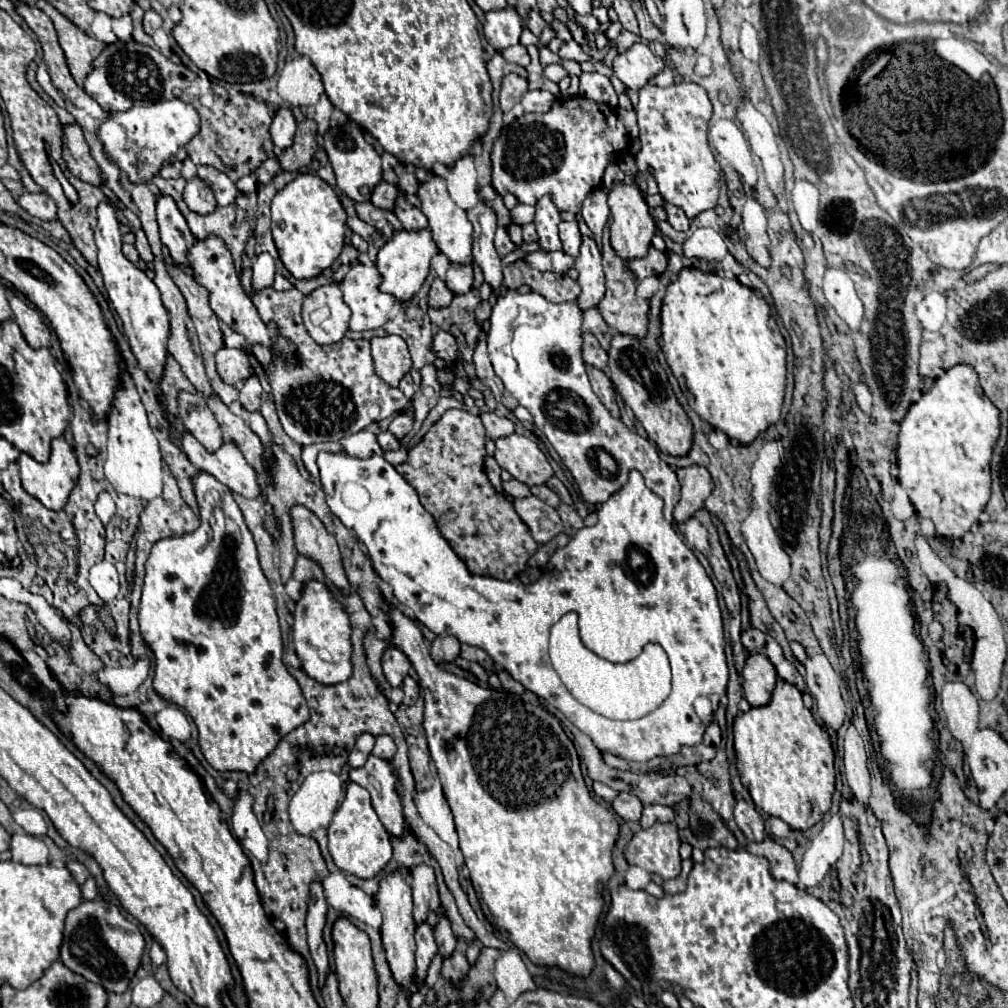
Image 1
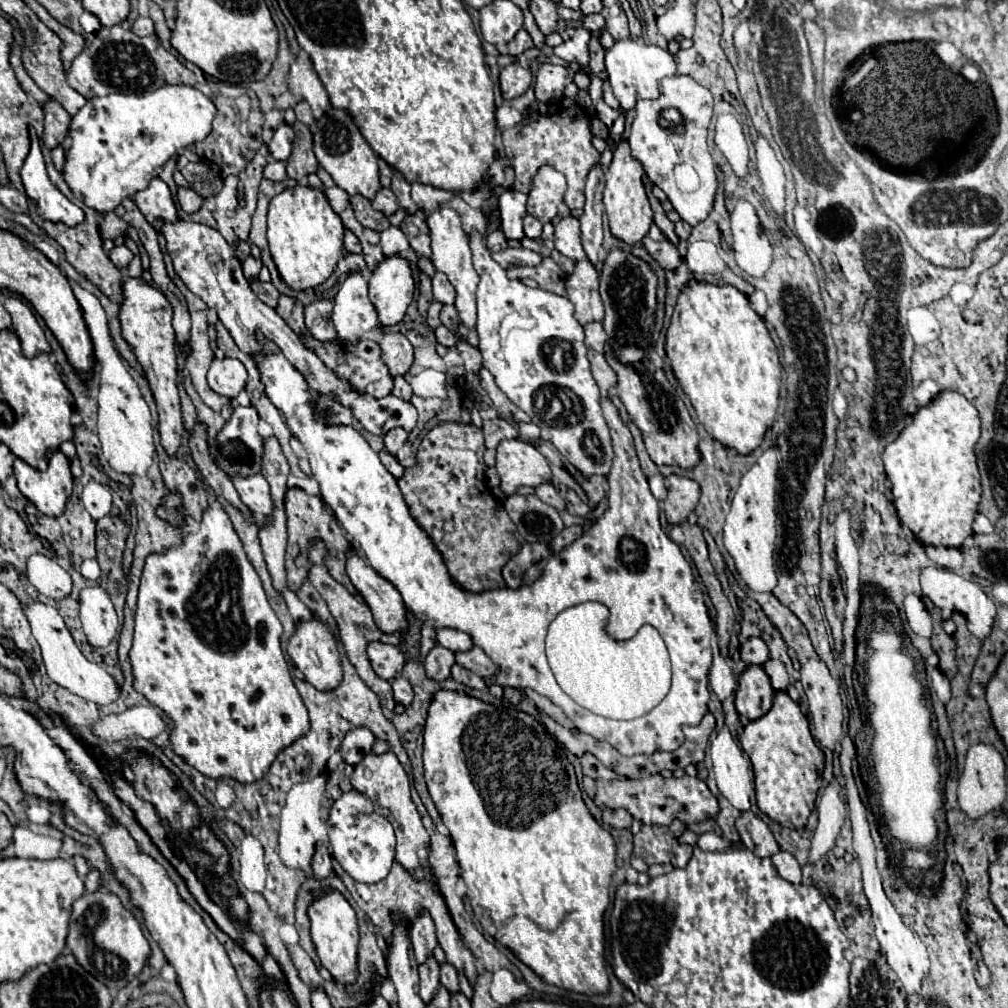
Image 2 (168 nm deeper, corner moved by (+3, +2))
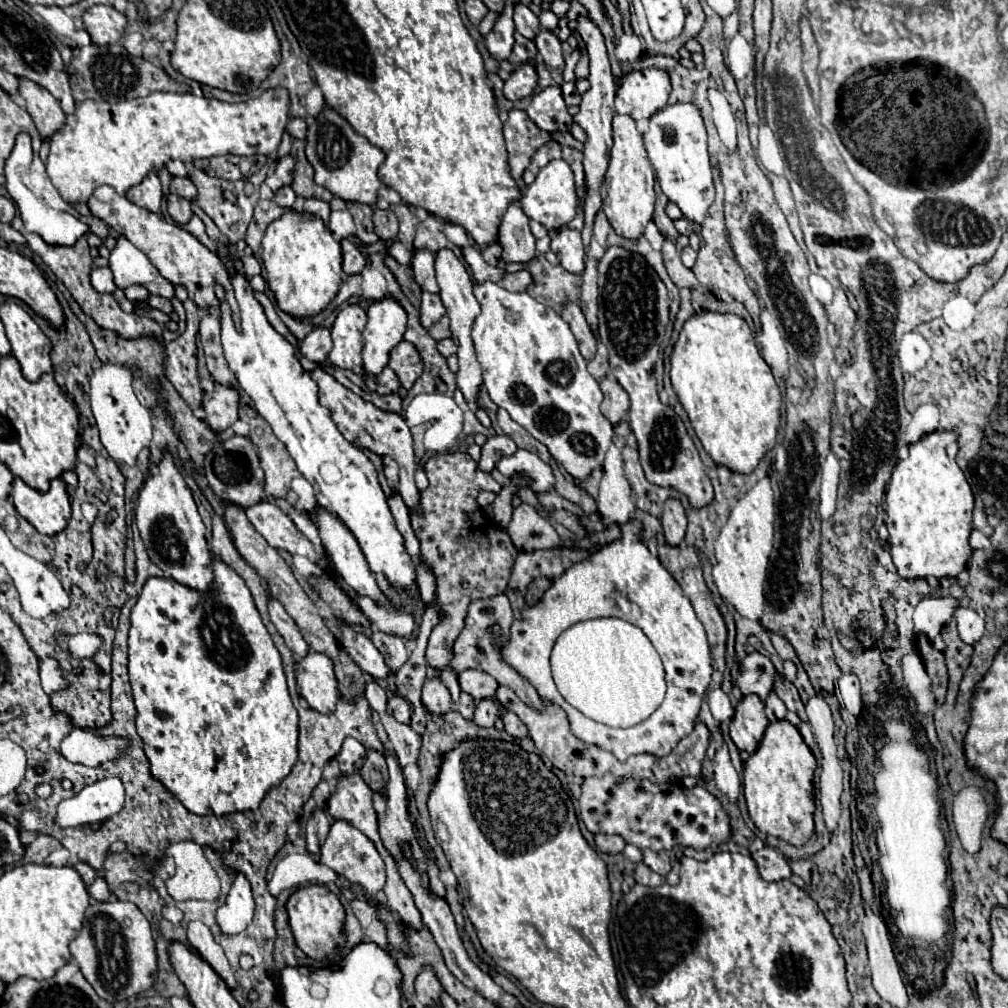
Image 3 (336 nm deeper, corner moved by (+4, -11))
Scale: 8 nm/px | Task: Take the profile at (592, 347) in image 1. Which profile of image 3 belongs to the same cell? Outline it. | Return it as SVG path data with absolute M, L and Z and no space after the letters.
M604 378L600 382L600 388L604 392L604 402L600 406L600 412L604 414L606 420L610 420L612 426L616 426L628 414L628 406L630 406L628 394L614 378Z

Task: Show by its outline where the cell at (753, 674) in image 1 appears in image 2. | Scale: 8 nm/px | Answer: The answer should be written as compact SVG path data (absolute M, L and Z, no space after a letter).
M749 665L739 675L739 687L735 691L735 707L739 715L747 719L757 719L771 709L773 701L773 685L769 675L761 665Z

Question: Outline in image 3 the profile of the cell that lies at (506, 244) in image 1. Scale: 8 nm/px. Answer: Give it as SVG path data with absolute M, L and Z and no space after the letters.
M492 242L492 244L488 244L488 246L482 250L482 256L484 256L484 260L486 260L490 266L496 266L496 264L498 264L500 254L502 254L502 248L500 248L498 242Z

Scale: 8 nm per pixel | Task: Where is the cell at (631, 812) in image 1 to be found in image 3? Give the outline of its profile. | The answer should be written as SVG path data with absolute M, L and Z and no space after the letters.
M598 834L594 836L594 842L598 846L600 852L606 852L606 854L620 854L624 850L624 840L620 836L604 836L604 834Z

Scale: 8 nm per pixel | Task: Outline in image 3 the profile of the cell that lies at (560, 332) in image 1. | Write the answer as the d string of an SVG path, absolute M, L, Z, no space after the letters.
M484 282L474 286L474 296L480 302L482 312L474 322L472 340L484 372L488 396L498 408L504 408L514 422L518 422L538 442L542 442L550 450L552 458L556 458L568 470L568 474L580 480L588 478L594 468L602 466L604 454L608 450L608 430L614 428L600 414L602 390L588 374L586 360L580 356L580 350L576 364L576 338L570 326L552 308L530 298L526 292L508 292L494 282Z

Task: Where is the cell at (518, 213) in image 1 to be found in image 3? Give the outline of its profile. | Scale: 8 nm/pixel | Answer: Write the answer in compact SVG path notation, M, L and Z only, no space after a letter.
M510 206L500 224L500 246L504 262L528 262L536 256L534 236L528 226L528 216L520 206Z

